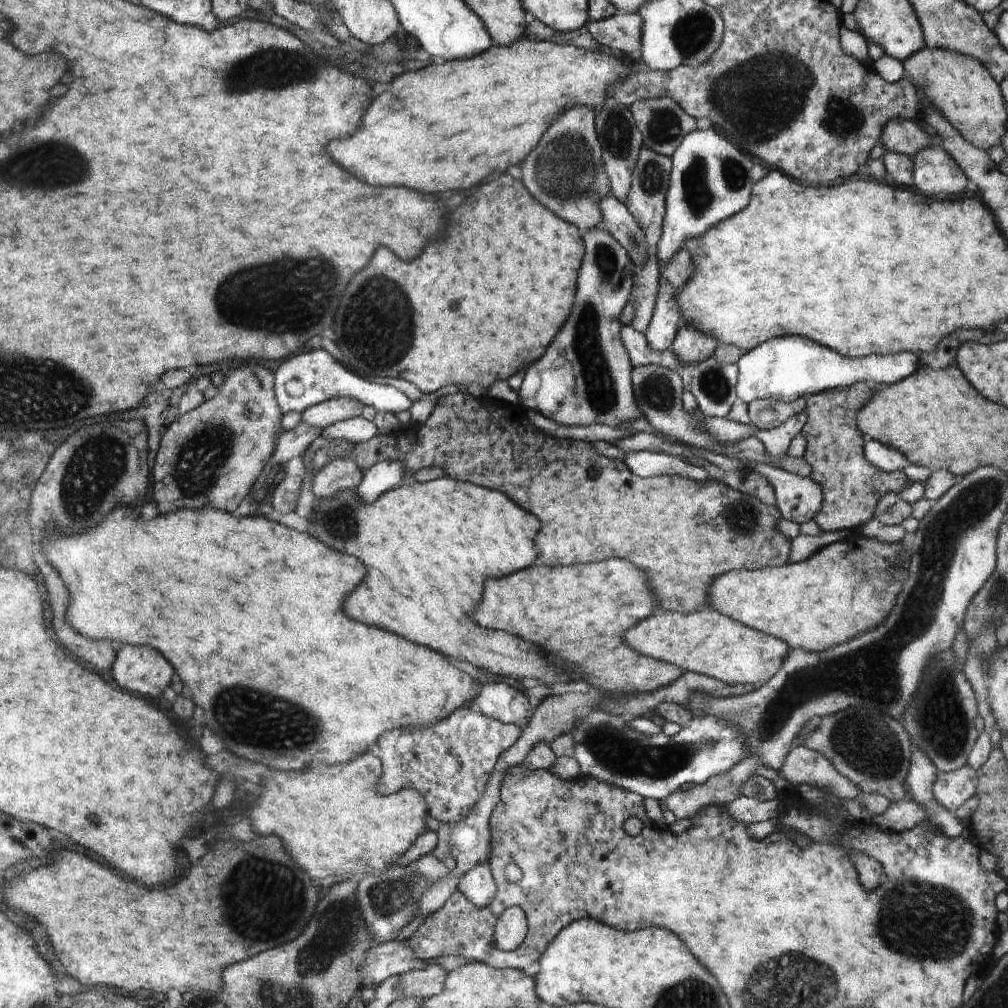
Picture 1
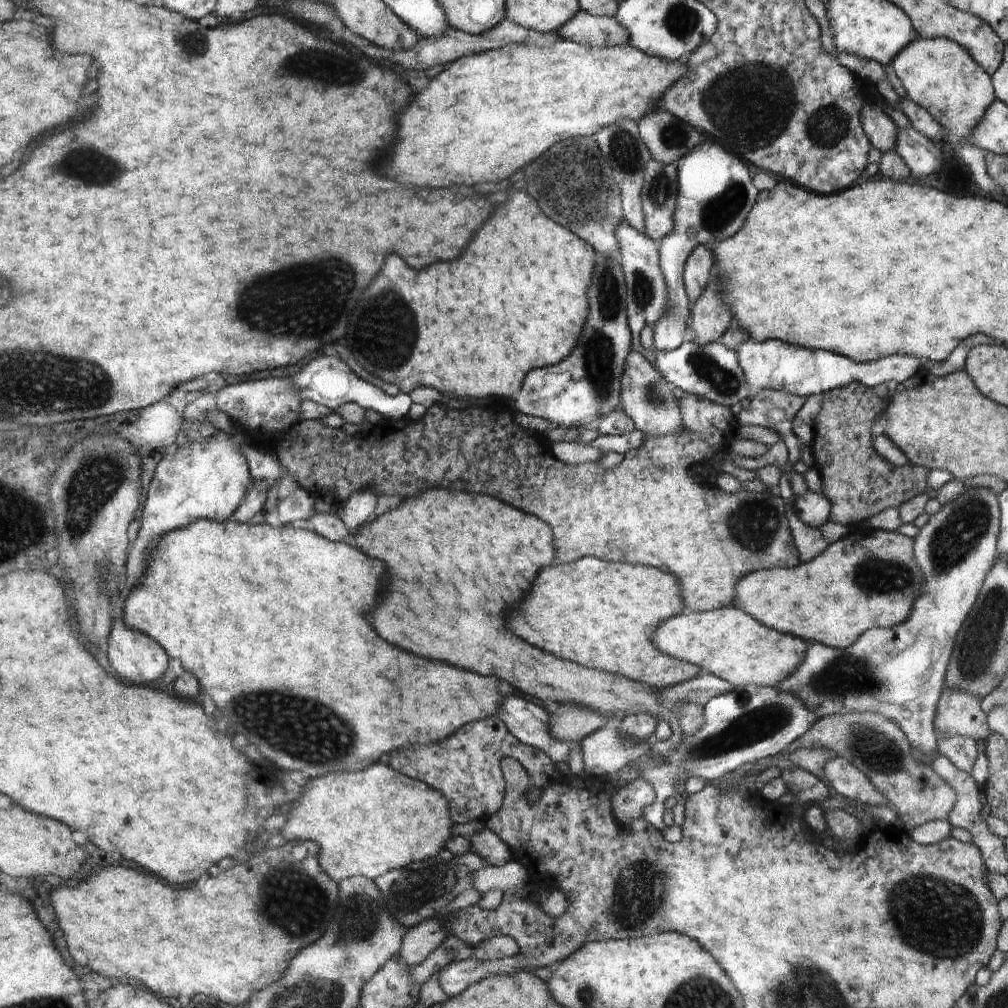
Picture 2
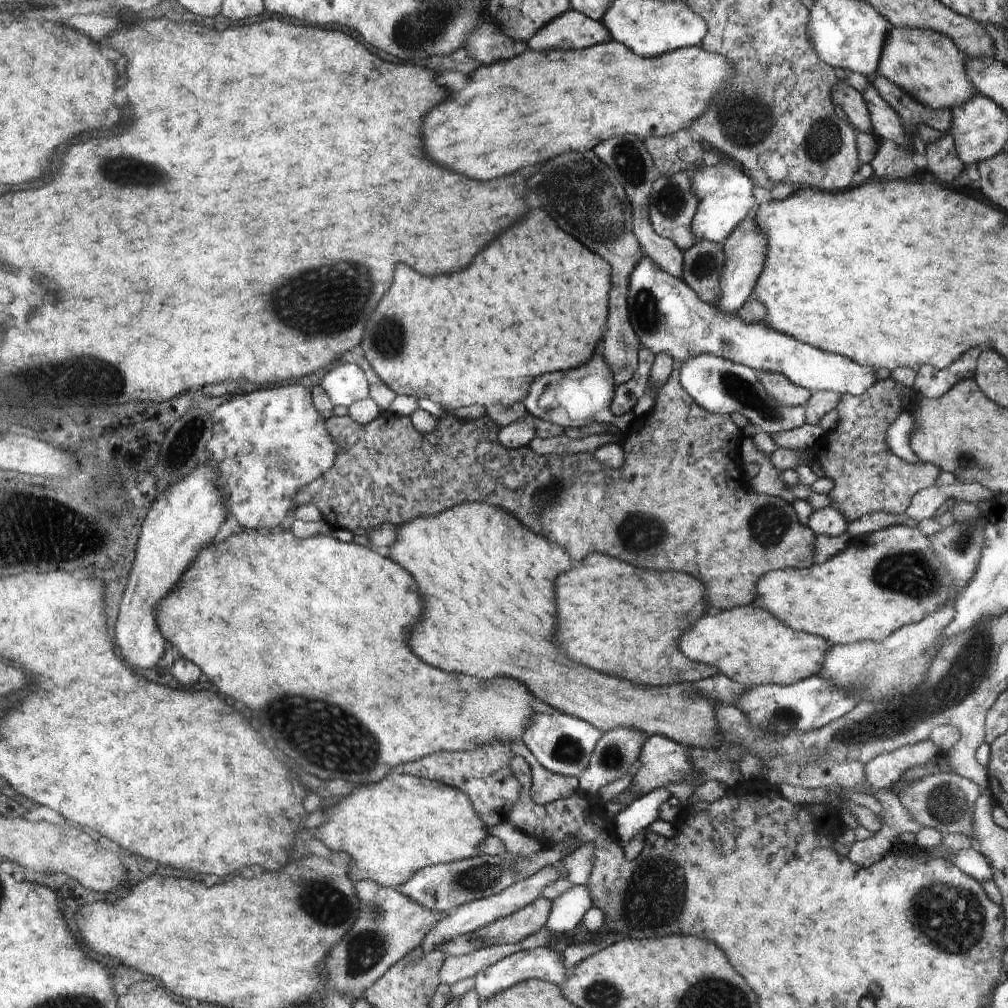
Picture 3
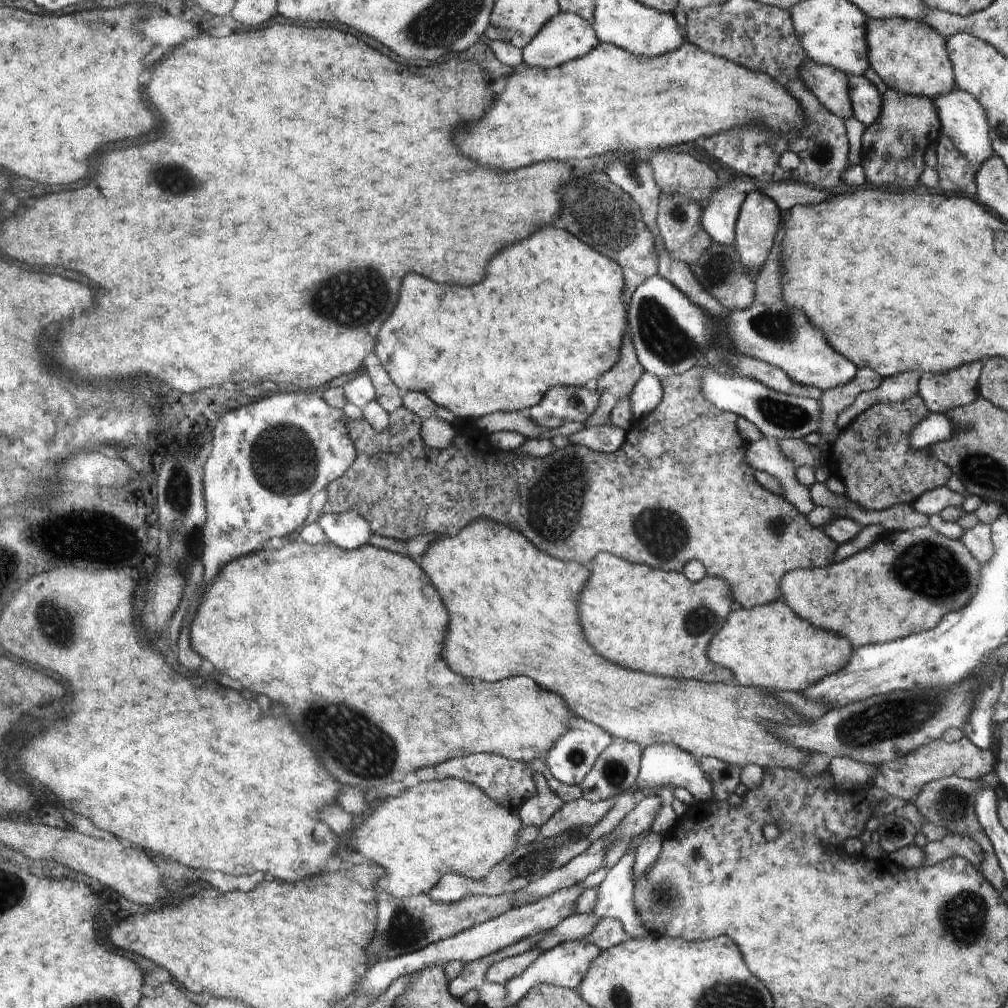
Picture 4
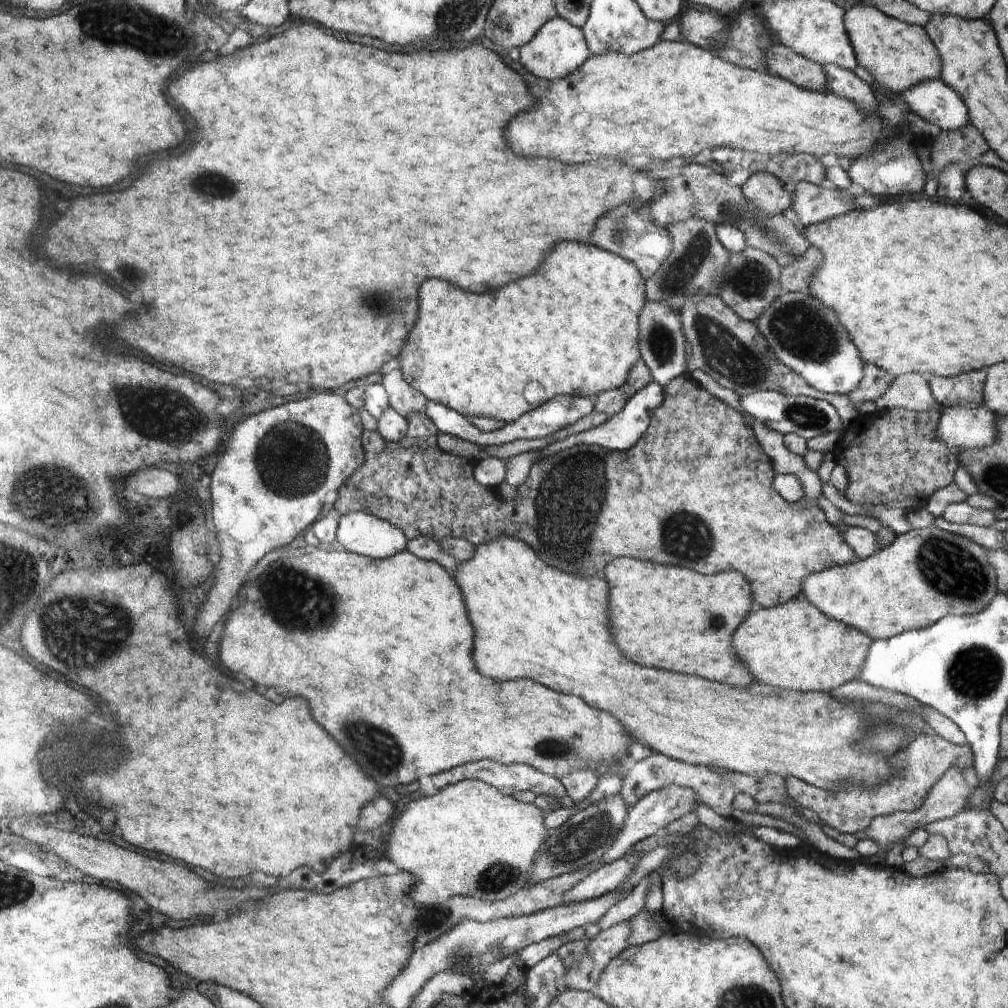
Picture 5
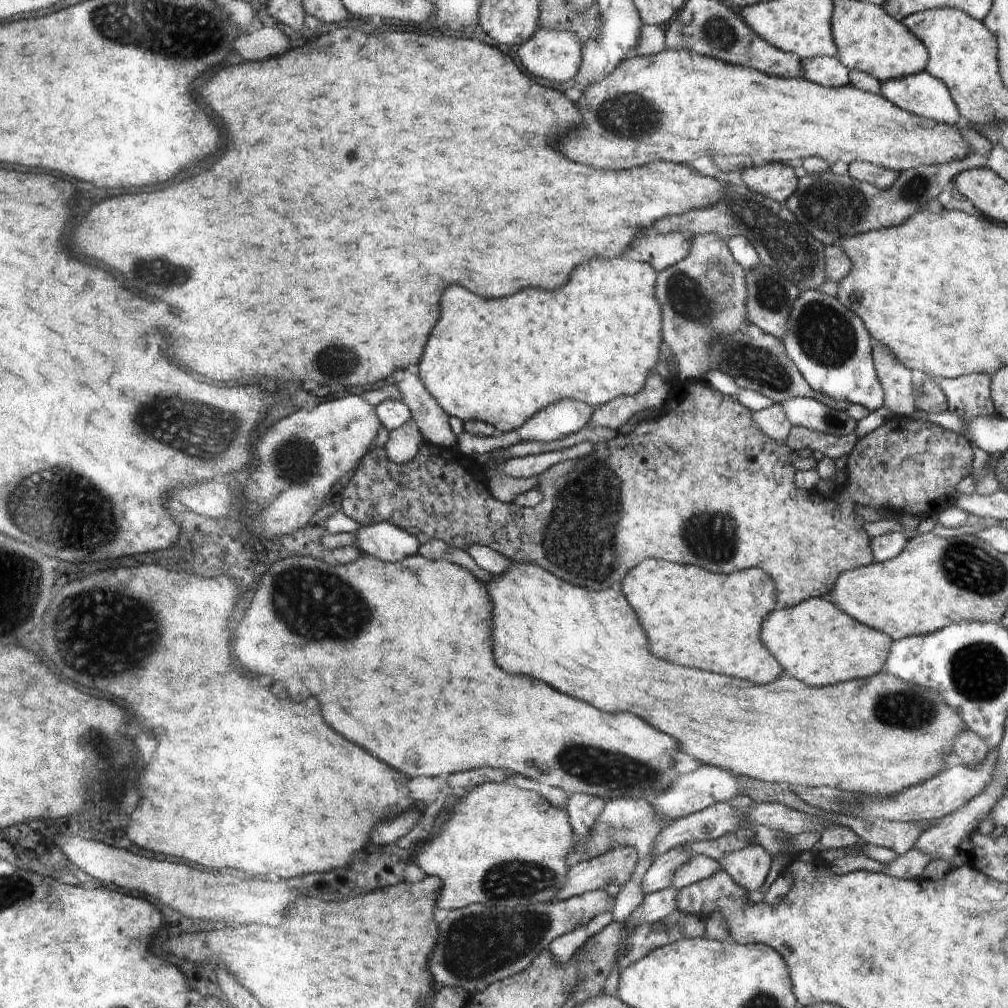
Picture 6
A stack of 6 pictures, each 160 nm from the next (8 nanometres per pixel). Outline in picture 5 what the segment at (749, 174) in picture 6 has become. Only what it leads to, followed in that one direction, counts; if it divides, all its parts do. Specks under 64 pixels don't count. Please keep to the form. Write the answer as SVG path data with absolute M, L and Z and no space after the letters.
M754 173L741 186L747 202L753 202L759 213L775 215L793 204L792 195L777 176L770 173Z

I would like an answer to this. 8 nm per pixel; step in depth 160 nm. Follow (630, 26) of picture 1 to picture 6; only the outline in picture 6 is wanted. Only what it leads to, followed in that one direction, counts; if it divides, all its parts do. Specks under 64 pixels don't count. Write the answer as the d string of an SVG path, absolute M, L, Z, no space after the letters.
M538 28L525 43L519 46L517 53L522 64L526 66L526 70L534 76L563 83L574 79L577 75L584 54L582 47L583 44L575 34L562 30Z

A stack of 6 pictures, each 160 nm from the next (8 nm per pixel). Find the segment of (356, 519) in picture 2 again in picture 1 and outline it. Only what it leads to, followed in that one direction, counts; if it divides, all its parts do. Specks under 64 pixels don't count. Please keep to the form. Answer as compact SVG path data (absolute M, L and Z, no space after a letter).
M393 461L376 463L364 472L355 493L364 504L372 504L378 496L382 496L390 486L400 486L404 480L404 467Z

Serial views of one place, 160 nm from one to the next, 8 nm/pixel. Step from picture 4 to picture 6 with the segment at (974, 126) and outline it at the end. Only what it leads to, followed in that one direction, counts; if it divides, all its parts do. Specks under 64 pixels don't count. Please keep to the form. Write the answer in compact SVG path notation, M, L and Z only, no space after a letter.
M925 70L918 74L907 74L902 78L882 81L880 95L897 105L898 108L905 109L906 112L944 124L956 126L958 119L962 117L949 88L940 79Z

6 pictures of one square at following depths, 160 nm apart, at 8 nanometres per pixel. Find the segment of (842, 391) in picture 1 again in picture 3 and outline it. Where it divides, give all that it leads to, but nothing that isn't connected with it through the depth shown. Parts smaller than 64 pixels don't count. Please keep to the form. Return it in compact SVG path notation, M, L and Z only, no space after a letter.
M891 378L875 382L864 395L854 396L844 393L835 408L839 416L837 427L823 432L812 447L813 456L821 460L826 477L834 481L834 488L828 492L832 497L832 506L841 511L851 525L861 516L876 511L904 513L916 492L936 484L936 479L942 472L937 465L920 460L910 464L890 450L886 442L886 433L900 414L900 404L902 404L900 392L896 390Z

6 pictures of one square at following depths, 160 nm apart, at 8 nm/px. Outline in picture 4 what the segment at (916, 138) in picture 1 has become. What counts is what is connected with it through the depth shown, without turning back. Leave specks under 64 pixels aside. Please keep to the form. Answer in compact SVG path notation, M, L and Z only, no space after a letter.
M806 61L799 68L802 82L834 116L853 116L848 75L837 68Z

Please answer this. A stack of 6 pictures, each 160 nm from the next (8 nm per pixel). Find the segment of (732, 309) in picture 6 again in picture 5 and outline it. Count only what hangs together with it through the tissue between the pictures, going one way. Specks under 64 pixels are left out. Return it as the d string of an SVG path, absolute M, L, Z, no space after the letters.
M691 218L666 227L673 237L673 252L662 263L660 270L646 281L646 296L650 303L664 303L671 311L680 314L687 299L701 295L718 296L719 287L723 284L727 265L730 264L730 252L717 236L714 223L702 219Z

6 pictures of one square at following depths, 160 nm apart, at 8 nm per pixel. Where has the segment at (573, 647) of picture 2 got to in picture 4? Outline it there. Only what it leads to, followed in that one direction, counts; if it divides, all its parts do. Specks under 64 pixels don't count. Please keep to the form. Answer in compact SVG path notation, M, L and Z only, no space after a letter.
M612 554L598 556L598 566L594 566L594 584L590 584L590 592L586 592L586 600L582 600L582 620L586 620L586 636L590 636L590 644L606 656L606 660L614 660L624 668L634 668L638 672L672 676L672 678L696 678L706 682L737 682L735 674L729 669L710 660L708 646L717 636L717 632L727 623L730 612L736 607L735 598L728 581L722 578L704 578L700 582L690 582L682 572L662 572L640 564L632 564L620 560Z

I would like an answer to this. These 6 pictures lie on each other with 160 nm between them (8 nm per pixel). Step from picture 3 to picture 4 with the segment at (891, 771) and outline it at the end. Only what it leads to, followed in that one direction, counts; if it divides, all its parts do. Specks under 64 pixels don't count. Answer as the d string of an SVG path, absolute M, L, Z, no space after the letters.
M831 757L828 763L836 786L847 791L855 791L862 785L871 783L871 778L877 771L877 766L850 757Z

